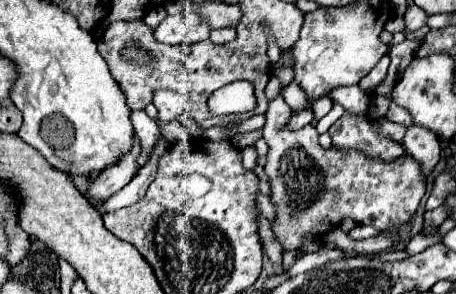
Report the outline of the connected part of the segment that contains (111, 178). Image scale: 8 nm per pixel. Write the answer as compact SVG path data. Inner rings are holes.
M134 136L132 138L132 148L128 152L128 156L120 158L116 164L104 168L104 172L100 172L90 188L88 188L88 194L98 198L98 200L106 200L110 198L112 194L116 194L120 188L124 188L136 174L138 170L138 156L142 152L142 144L140 144L140 138Z

